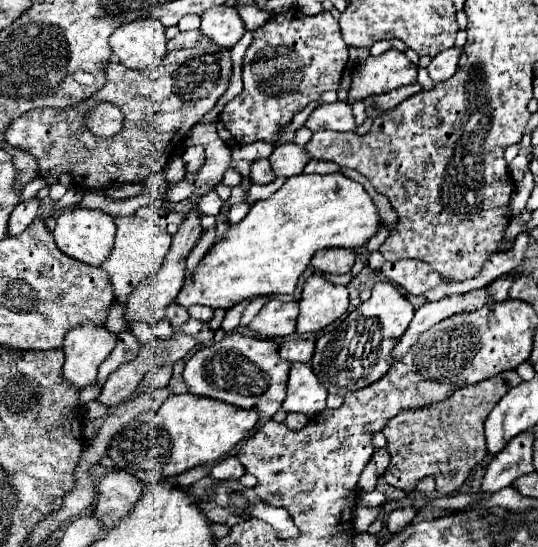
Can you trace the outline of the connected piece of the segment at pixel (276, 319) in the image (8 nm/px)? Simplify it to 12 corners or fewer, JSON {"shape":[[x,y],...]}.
{"shape":[[268,302],[250,322],[264,338],[296,332],[298,302]]}

